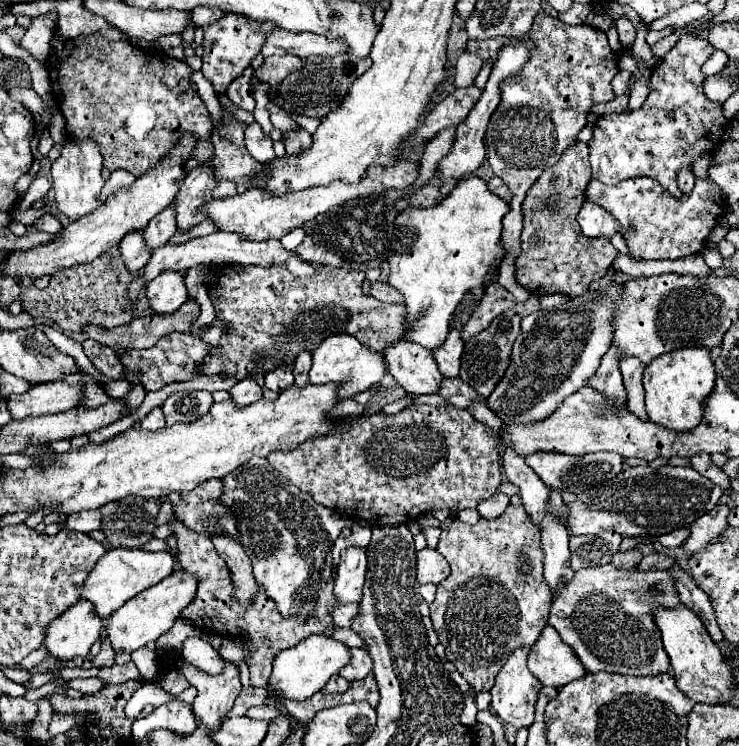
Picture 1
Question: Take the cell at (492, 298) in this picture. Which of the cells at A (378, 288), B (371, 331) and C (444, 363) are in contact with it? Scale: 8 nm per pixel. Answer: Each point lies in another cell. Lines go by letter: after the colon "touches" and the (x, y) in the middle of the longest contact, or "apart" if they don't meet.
A: apart
B: apart
C: touches (465, 323)

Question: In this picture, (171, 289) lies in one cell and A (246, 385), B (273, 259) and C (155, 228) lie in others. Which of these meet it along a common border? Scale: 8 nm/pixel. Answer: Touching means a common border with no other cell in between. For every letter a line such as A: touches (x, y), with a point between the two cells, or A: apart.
A: apart
B: touches (162, 272)
C: apart

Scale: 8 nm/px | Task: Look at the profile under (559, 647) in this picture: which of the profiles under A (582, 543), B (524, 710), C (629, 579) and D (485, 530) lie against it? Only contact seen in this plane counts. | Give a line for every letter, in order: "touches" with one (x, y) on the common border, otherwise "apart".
A: apart
B: touches (531, 671)
C: touches (569, 646)
D: touches (539, 635)

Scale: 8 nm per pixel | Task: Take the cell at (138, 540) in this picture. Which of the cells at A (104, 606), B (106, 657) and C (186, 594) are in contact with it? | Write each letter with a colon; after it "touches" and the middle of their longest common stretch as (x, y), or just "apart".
A: touches (127, 547)
B: apart
C: apart

